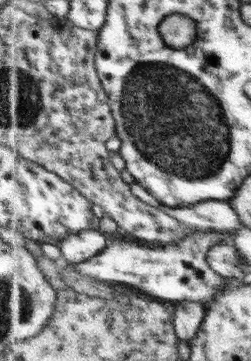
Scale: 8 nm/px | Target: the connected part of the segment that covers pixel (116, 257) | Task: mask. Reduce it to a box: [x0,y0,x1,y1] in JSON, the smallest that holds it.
[61,230,233,308]

